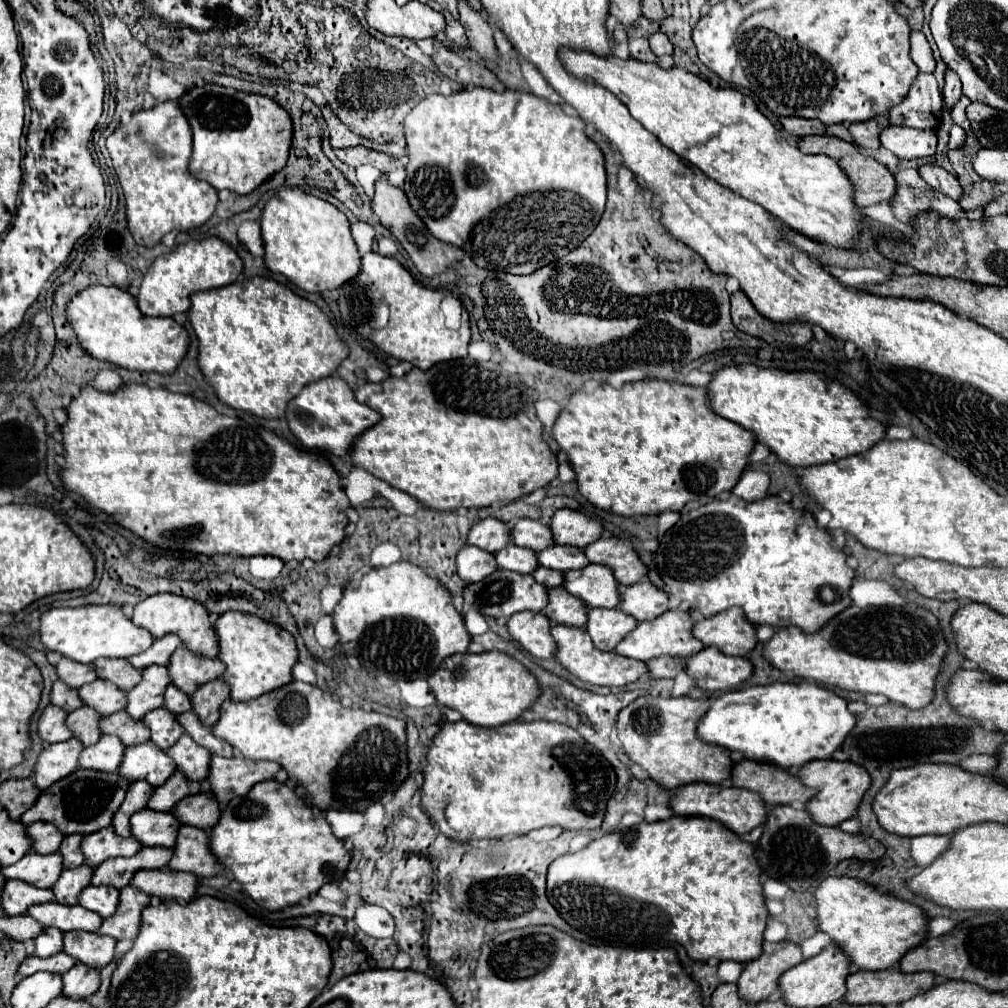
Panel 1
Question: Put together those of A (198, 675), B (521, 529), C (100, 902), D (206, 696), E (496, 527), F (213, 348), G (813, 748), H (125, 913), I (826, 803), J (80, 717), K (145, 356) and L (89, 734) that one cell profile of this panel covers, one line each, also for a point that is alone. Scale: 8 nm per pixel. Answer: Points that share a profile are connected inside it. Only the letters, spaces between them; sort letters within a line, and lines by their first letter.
A
B
C
D
E
F
G
H
I
J L
K

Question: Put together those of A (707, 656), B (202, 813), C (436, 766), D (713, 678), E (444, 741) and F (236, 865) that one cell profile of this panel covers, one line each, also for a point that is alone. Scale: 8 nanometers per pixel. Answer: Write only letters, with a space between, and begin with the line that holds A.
A D
B
C E
F

